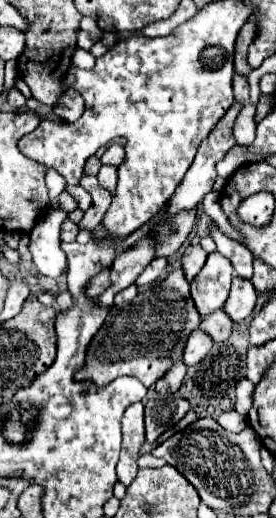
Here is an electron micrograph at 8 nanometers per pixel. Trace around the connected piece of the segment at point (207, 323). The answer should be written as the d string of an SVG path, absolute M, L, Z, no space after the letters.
M217 310L209 316L205 316L199 324L199 328L203 332L207 332L213 342L225 342L229 336L231 336L231 330L233 330L233 322L227 318L227 314L223 310Z

